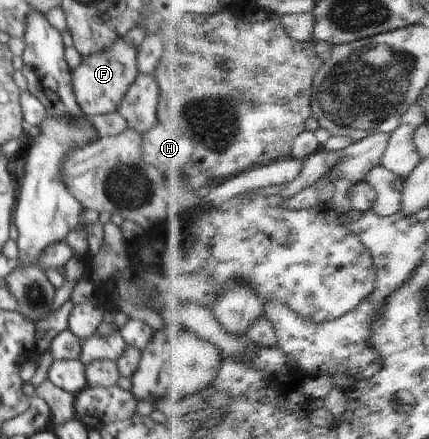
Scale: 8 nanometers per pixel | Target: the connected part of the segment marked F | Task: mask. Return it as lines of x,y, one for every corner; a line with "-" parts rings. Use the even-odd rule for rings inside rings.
123,37
117,39
111,47
103,49
101,53
93,53
89,57
82,57
81,63
70,69
71,85
75,99
79,103
83,114
101,115
117,111
121,100
138,74
136,64
137,37

